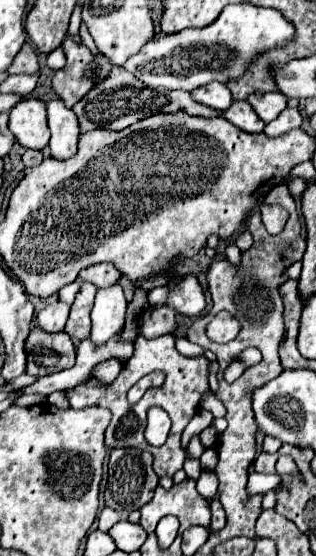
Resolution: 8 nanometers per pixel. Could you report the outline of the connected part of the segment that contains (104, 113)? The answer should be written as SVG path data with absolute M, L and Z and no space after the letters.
M113 67L109 77L101 81L93 91L89 91L75 107L75 115L79 117L81 133L87 133L97 127L109 129L125 129L149 115L155 113L175 113L185 111L187 115L201 115L201 117L221 117L223 111L215 111L211 107L203 107L191 99L187 91L167 91L167 89L151 89L143 85L135 75L127 73L123 67Z

